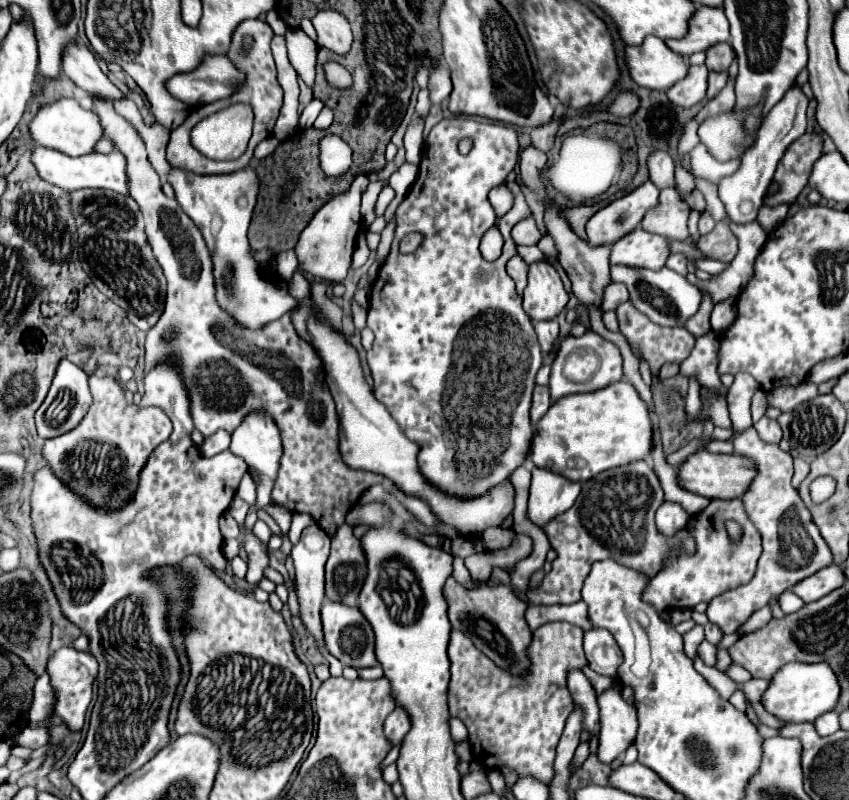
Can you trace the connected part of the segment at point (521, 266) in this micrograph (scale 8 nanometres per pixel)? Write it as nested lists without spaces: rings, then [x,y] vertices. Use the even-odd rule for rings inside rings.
[[[514,256],[514,258],[508,262],[506,270],[508,270],[508,274],[514,278],[518,294],[522,294],[524,288],[526,288],[526,284],[528,284],[528,280],[526,280],[526,278],[528,278],[528,264],[526,264],[520,256]]]

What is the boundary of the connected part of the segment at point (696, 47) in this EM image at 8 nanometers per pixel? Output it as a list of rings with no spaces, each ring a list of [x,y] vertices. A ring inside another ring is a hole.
[[[698,6],[696,10],[698,12],[692,16],[692,24],[688,24],[688,36],[682,36],[680,40],[664,40],[676,54],[684,58],[686,65],[689,65],[690,54],[704,52],[718,42],[730,40],[730,24],[722,8]]]

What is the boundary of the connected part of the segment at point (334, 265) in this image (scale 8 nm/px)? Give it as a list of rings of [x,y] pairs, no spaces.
[[[358,174],[346,194],[340,194],[332,198],[328,204],[324,204],[310,224],[304,228],[300,234],[300,240],[294,248],[298,264],[304,272],[310,276],[324,280],[324,282],[342,282],[347,277],[348,268],[350,268],[350,258],[354,252],[354,240],[356,232],[360,230],[360,196],[368,186],[368,176]]]

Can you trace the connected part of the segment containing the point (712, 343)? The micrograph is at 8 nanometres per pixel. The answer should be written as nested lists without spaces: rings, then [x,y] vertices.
[[[710,330],[708,334],[696,338],[692,354],[680,364],[680,374],[684,376],[694,374],[702,386],[716,388],[726,394],[726,388],[720,384],[716,372],[716,348],[720,348],[720,336],[716,332]]]

